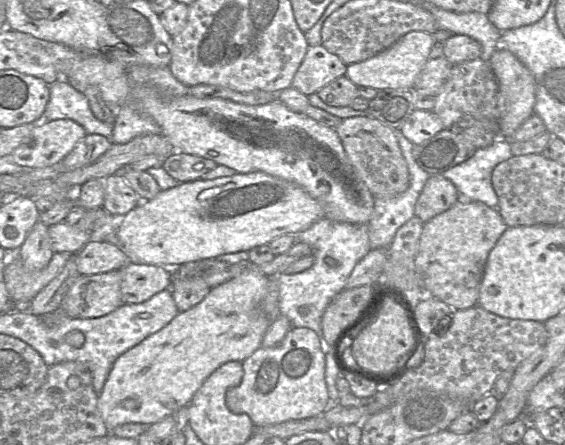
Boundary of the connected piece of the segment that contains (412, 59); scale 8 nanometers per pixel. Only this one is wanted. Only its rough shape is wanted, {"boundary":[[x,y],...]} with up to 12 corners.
{"boundary":[[408,32],[374,57],[348,65],[358,87],[413,88],[435,43]]}

